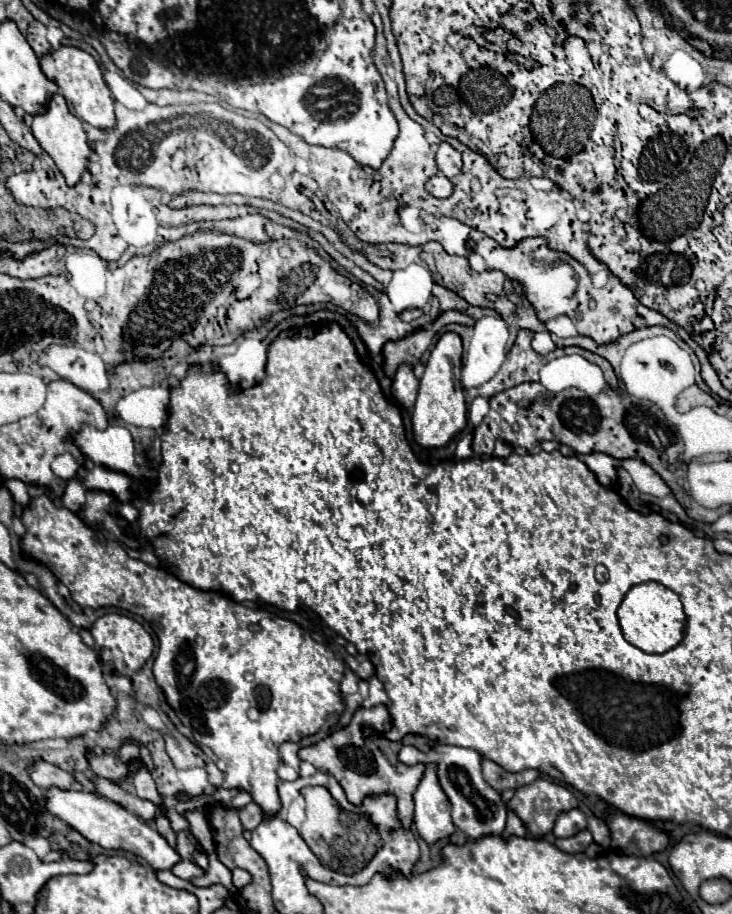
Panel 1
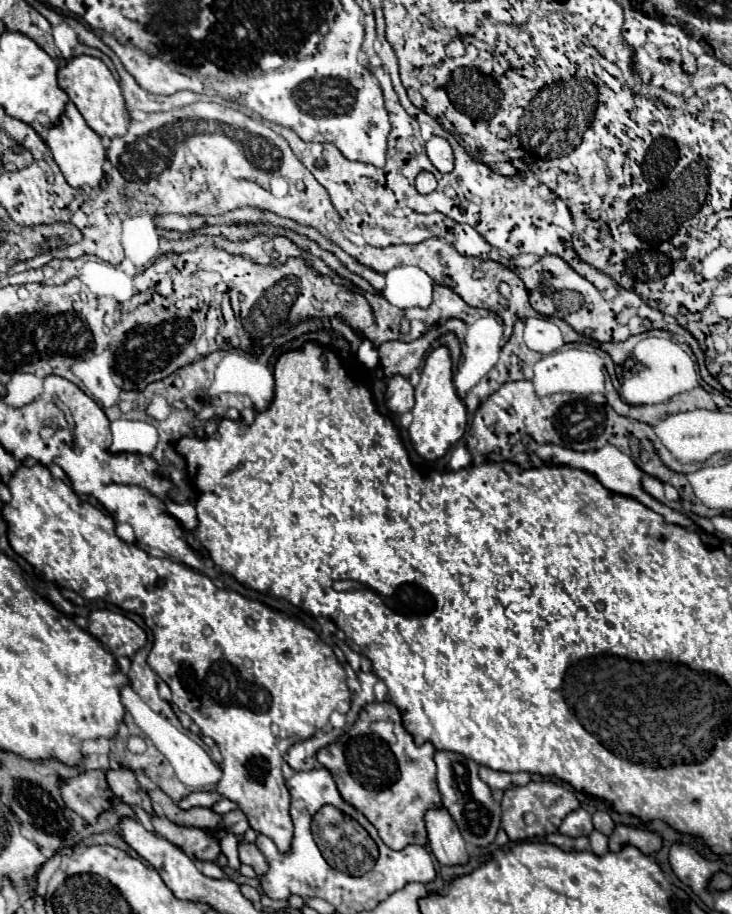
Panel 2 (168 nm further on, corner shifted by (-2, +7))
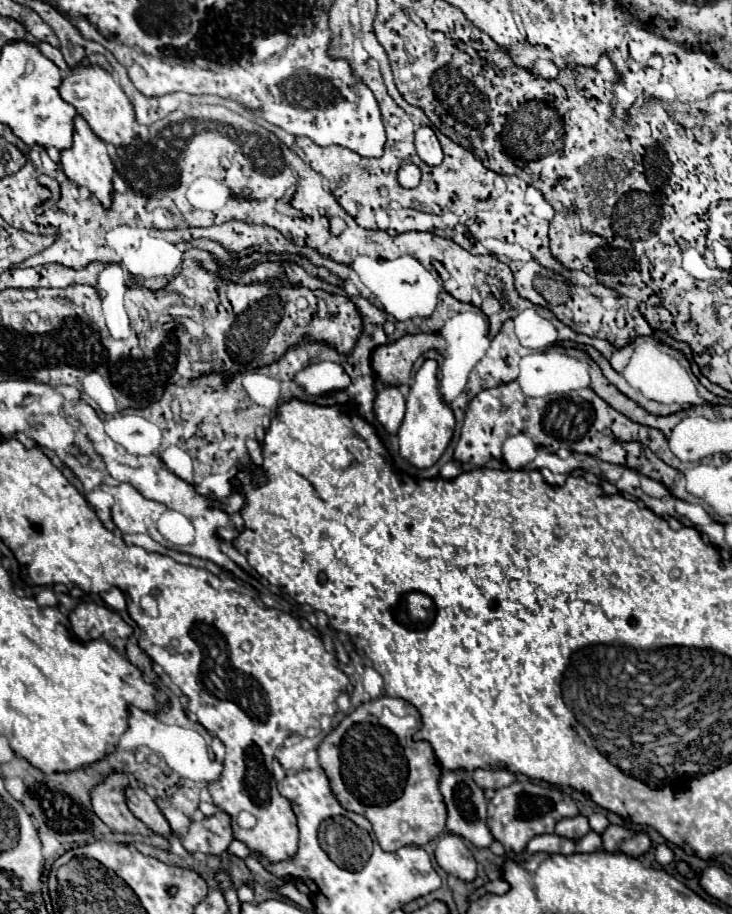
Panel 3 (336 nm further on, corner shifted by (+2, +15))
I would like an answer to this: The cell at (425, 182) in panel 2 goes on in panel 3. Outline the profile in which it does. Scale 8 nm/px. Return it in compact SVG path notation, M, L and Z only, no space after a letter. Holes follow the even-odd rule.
M405 163L405 165L397 171L397 179L399 179L401 187L411 189L411 187L417 187L417 185L419 185L419 181L421 181L421 173L419 173L417 165L413 165L413 163Z

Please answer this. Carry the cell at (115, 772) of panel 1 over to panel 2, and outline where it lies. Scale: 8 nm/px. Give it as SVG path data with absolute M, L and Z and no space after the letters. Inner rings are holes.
M119 767L119 769L107 769L107 783L111 787L111 791L123 799L123 803L127 805L137 805L141 809L145 809L147 813L153 813L151 809L151 799L147 795L145 789L141 789L141 785L135 779L135 773L127 767Z

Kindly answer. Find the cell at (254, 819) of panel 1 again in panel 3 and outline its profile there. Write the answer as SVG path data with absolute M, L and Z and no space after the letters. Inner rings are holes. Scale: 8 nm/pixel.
M223 811L215 813L213 817L205 817L199 823L191 823L189 833L181 839L183 847L189 853L201 851L209 855L221 855L223 851L227 851L231 841L233 841L231 819Z

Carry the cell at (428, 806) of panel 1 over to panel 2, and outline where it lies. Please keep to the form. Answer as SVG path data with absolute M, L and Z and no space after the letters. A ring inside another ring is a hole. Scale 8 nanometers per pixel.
M431 807L425 813L427 839L433 855L441 865L459 865L469 859L467 845L457 829L453 817L445 807Z

